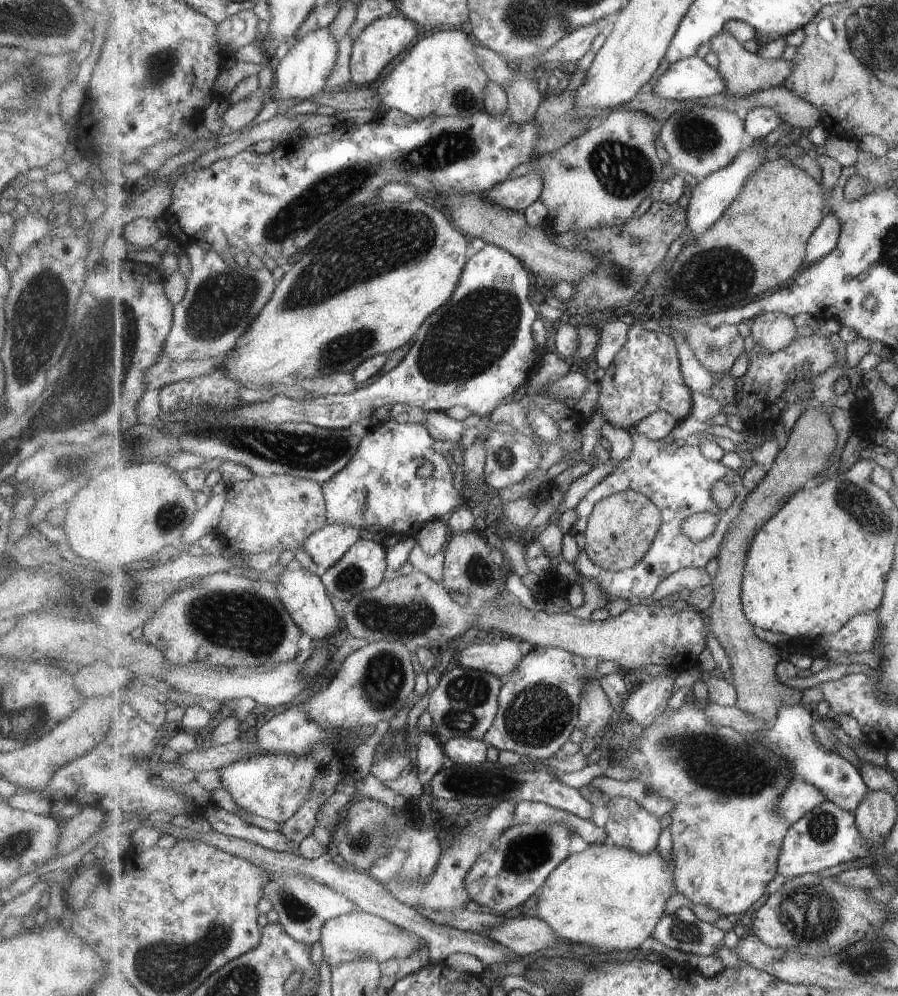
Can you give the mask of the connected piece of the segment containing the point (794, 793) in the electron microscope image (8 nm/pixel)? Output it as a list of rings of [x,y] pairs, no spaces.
[[[794,780],[785,788],[779,802],[779,814],[789,820],[789,824],[795,824],[801,820],[807,812],[821,806],[827,800],[827,796],[813,784],[807,784],[803,780]]]

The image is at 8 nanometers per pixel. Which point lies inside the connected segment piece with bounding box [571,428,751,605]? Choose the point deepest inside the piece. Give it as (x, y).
(680, 480)

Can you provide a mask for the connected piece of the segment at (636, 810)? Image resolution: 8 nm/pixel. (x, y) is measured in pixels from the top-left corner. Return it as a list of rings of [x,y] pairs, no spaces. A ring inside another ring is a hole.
[[[615,796],[605,805],[609,810],[604,829],[609,841],[641,854],[653,854],[661,836],[661,817],[650,814],[629,797]]]

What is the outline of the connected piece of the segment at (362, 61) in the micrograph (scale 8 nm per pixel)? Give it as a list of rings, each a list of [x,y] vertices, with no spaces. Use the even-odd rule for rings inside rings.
[[[395,11],[374,20],[354,40],[354,49],[349,64],[351,80],[362,87],[374,86],[377,78],[378,81],[380,80],[379,74],[383,72],[383,68],[413,44],[419,30],[418,24],[415,24],[413,20],[409,20],[409,17]]]

